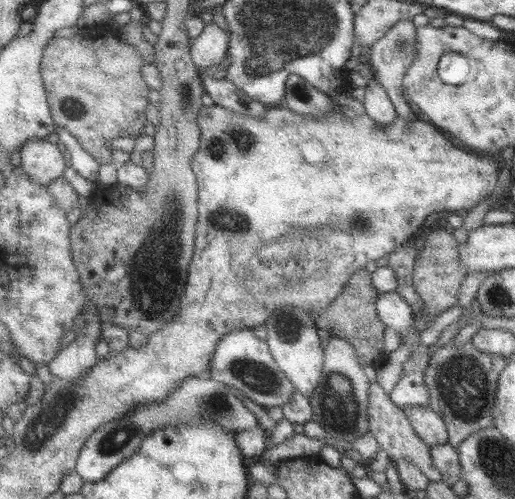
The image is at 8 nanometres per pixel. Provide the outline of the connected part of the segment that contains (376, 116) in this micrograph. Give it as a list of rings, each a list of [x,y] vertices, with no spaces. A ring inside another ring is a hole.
[[[375,76],[367,80],[365,87],[365,98],[363,103],[367,116],[379,125],[387,127],[396,120],[397,114],[388,90],[381,86],[380,82],[375,81]]]

